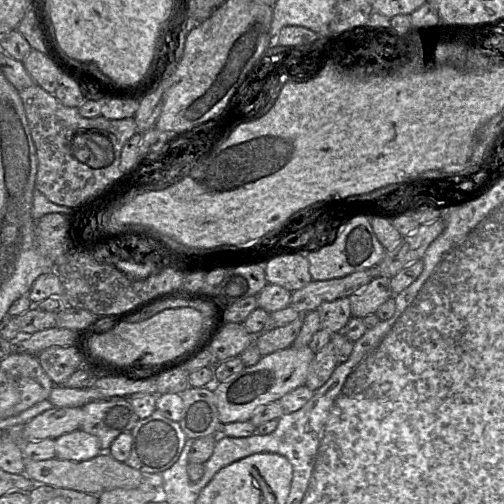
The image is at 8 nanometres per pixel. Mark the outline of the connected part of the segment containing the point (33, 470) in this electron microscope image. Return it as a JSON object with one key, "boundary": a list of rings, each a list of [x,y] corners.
{"boundary":[[[108,452],[84,461],[63,460],[52,458],[47,460],[25,460],[24,474],[37,484],[46,484],[60,488],[71,489],[99,496],[102,492],[122,488],[138,488],[143,482],[142,472],[130,467],[125,462],[114,459]]]}

